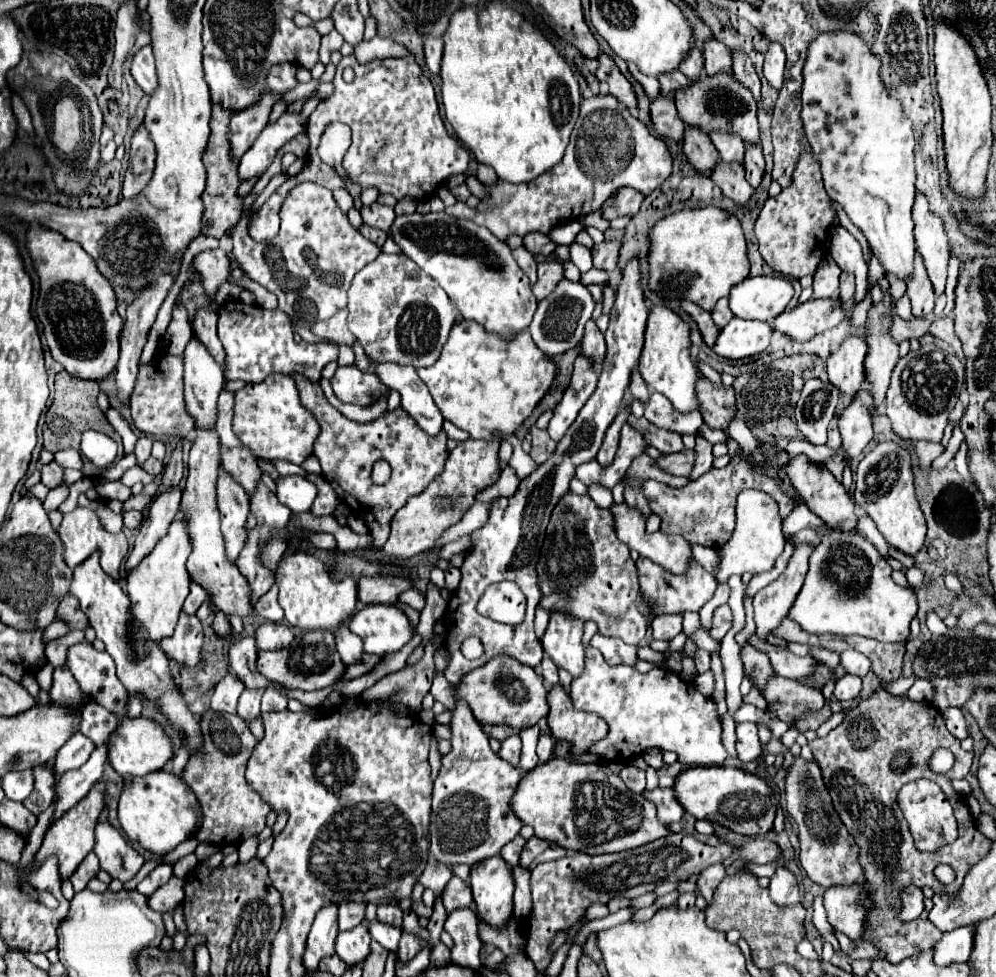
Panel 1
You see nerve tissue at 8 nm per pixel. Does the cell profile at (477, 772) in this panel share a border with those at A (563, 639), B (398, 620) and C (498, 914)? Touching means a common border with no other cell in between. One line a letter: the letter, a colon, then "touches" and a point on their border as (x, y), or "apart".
A: apart
B: apart
C: touches (485, 859)

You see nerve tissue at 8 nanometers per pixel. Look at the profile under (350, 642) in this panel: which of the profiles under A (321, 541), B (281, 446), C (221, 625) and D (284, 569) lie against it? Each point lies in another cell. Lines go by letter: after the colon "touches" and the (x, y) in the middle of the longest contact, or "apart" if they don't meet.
A: apart
B: apart
C: apart
D: touches (338, 626)

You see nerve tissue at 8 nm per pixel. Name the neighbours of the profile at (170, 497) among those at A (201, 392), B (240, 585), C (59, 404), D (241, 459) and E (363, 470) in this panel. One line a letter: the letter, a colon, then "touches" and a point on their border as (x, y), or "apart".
A: apart
B: touches (180, 503)
C: apart
D: apart
E: apart

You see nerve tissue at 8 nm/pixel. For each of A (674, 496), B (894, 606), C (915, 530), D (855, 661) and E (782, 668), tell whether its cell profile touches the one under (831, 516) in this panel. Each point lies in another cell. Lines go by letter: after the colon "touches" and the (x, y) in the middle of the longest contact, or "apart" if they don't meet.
A: touches (783, 470)
B: touches (841, 529)
C: touches (855, 503)
D: apart
E: apart

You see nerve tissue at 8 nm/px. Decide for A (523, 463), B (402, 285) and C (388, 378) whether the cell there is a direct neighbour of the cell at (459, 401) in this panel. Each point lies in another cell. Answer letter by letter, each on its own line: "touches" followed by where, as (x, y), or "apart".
A: touches (503, 432)
B: touches (440, 352)
C: touches (429, 393)

